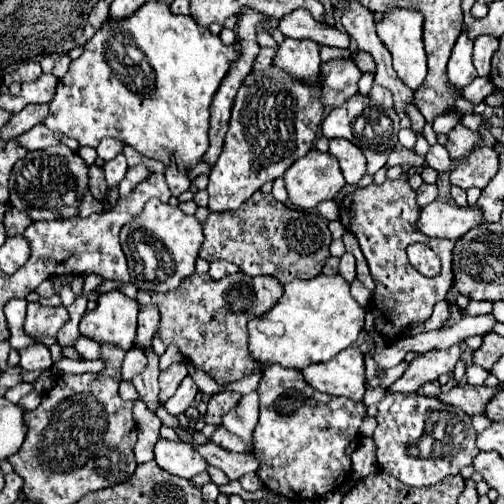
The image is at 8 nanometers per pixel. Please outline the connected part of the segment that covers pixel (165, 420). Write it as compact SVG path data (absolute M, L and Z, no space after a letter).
M159 406L155 412L157 417L161 420L162 424L170 428L181 428L182 425L180 424L178 418L176 416L170 415L164 408L164 406Z

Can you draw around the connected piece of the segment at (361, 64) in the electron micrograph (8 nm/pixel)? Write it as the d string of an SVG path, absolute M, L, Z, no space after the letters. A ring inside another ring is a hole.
M359 51L354 58L358 68L362 72L369 72L375 76L376 66L372 56L369 53Z

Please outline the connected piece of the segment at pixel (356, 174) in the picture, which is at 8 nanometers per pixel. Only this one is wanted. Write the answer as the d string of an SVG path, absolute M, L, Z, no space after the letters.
M331 140L329 154L333 154L339 160L347 184L357 184L365 176L365 156L349 140Z

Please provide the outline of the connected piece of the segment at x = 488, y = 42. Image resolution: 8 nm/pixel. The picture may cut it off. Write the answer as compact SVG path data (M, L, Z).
M479 36L475 38L473 50L473 66L477 68L479 76L487 76L491 72L491 56L497 50L499 40L493 36Z

